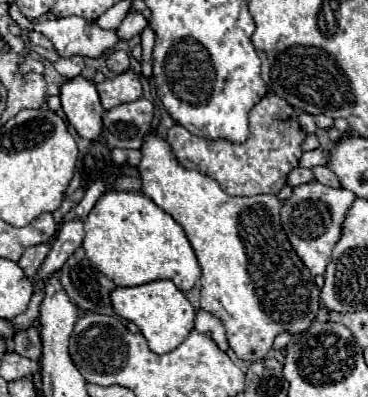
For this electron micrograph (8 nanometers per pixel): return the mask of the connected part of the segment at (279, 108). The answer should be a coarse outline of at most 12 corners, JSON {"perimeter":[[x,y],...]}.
{"perimeter":[[269,92],[243,144],[169,128],[179,164],[233,196],[279,194],[299,166],[301,108]]}

